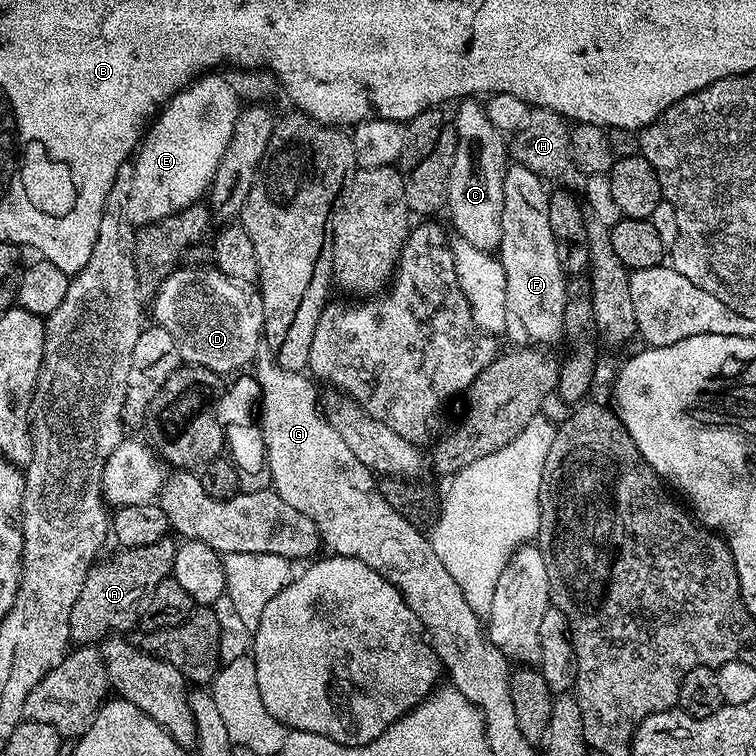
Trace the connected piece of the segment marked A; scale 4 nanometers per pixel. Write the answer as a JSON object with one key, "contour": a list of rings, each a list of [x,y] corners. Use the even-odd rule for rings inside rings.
{"contour":[[[172,538],[150,546],[121,547],[105,564],[93,566],[70,610],[69,637],[80,646],[95,645],[113,634],[128,634],[132,627],[135,629],[145,596],[158,582],[173,575],[177,547],[177,541]]]}

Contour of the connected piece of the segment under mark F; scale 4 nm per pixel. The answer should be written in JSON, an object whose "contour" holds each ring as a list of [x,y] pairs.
{"contour":[[[512,162],[502,182],[502,238],[498,249],[498,259],[506,274],[506,326],[505,337],[509,336],[516,346],[548,346],[565,333],[564,315],[570,299],[569,281],[558,262],[558,250],[554,247],[554,234],[550,230],[548,213],[549,189],[544,189],[545,181],[538,174],[526,170],[526,166]]]}

